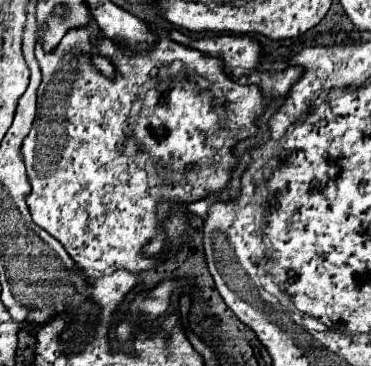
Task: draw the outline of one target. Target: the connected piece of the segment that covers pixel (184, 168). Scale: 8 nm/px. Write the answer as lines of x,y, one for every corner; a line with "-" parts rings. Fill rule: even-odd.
90,21
90,27
86,27
86,29
72,29
72,31
68,31
68,33
64,35
64,39
60,41
60,45
58,45
52,53
44,53
44,51
36,49
36,61
38,61
40,71
42,71
42,81
40,81
40,87
38,87
38,109
36,109
36,119
34,119
34,125
32,125
30,133
26,135
26,139
24,139
24,143
22,143
22,155
24,155
26,169
28,169
28,179
30,179
30,185
32,185
32,193
26,197
26,203
28,203
28,209
30,209
30,215
32,215
34,223
36,223
38,227
42,227
44,231
48,231
54,239
58,239
58,241
62,243
62,247
68,251
68,255
72,257
74,265
76,265
84,275
88,275
88,277
112,275
116,269
122,269
122,267
124,267
124,269
130,269
132,273
140,273
140,271
146,271
146,269
154,267
154,265
158,263
158,259
154,259
154,257
152,257
152,259
144,259
144,255
140,255
140,253
142,253
144,243
148,243
148,241
150,241
156,233
160,233
160,231
164,231
164,233
168,235
168,239
170,239
170,251
168,251
168,255
176,253
176,249
180,249
180,245
182,245
182,243
186,241
186,237
188,237
188,223
186,223
184,205
186,205
186,203
192,203
192,201
198,201
198,199
204,199
210,191
220,191
220,189
224,189
224,187
228,185
230,171
232,171
232,167
236,165
236,159
234,159
234,155
230,153
230,147
236,145
238,141
242,141
242,139
246,139
246,137
250,137
250,135
256,133
254,119
260,117
262,111
264,111
264,97
262,97
262,93
260,93
260,89
258,89
256,85
246,85
246,87
242,87
242,85
234,83
234,81
228,79
226,73
222,71
222,61
220,61
220,59
216,59
216,57
204,57
200,51
194,51
194,49
190,49
190,47
184,47
184,45
180,45
180,43
174,43
174,41
168,37
168,31
160,31
160,29
154,29
154,31
156,31
156,35
158,35
158,43
154,45
154,49
152,49
150,53
140,53
140,55
136,55
136,57
126,55
126,51
122,51
122,49
120,49
118,45
114,45
112,41
98,39
98,25
96,25
94,21
-
92,35
94,35
96,45
98,45
98,49
102,51
102,55
108,57
108,59
114,63
114,67
116,67
116,79
114,79
114,81
102,77
102,75
96,71
96,67
92,65
92,59
90,59
90,47
92,47
92,45
90,45
90,41
88,41
-
174,61
182,61
182,69
180,69
180,71
182,71
186,77
206,79
206,81
208,81
208,89
210,89
210,91
216,91
216,97
222,99
224,109
222,109
222,105
220,105
218,99
204,99
206,95
196,95
196,97
194,97
194,93
192,93
192,91
194,91
194,83
192,83
190,79
186,79
184,75
178,75
182,81
174,81
174,83
172,83
172,89
150,89
150,91
146,91
144,107
142,107
142,113
140,113
140,117
138,117
138,123
136,123
134,129
128,127
130,109
132,109
134,99
136,99
138,93
142,91
142,85
144,85
148,79
156,77
156,75
160,73
160,69
170,67
-
160,201
172,201
172,213
170,213
170,217
168,217
166,223
158,223
158,217
156,217
156,205
158,205

